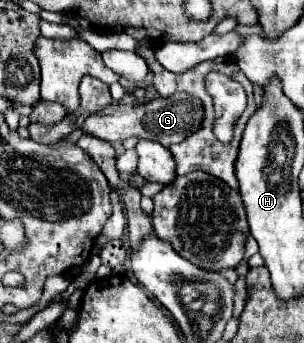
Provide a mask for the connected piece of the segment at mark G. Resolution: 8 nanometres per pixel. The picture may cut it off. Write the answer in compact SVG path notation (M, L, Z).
M178 92L172 94L170 98L154 98L150 102L144 104L112 104L104 110L98 110L94 114L90 114L84 122L84 132L98 136L110 144L120 144L124 138L136 136L136 138L150 138L154 142L160 142L162 146L172 146L176 142L182 142L184 138L188 138L190 134L194 134L196 130L200 130L202 126L202 118L204 118L204 106L198 98L186 94L186 92Z

